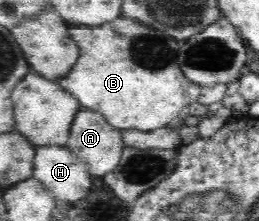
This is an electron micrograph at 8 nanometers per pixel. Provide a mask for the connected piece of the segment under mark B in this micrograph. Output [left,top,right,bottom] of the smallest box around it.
[59,18,191,132]

